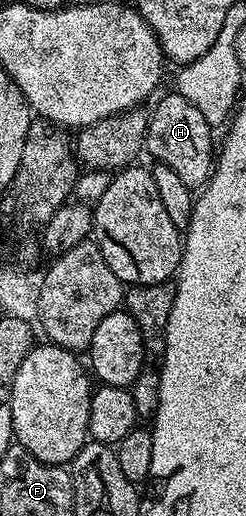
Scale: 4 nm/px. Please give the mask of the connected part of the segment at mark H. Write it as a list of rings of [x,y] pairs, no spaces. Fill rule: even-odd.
[[[177,91],[170,92],[156,103],[155,110],[150,110],[145,149],[148,154],[151,152],[155,156],[154,160],[158,164],[173,167],[173,171],[181,178],[181,183],[185,183],[185,187],[199,191],[211,180],[213,172],[213,149],[211,153],[213,127],[205,119],[205,115],[201,115],[201,111],[197,111],[197,107],[193,107],[193,103],[189,103],[189,99],[185,99]]]

